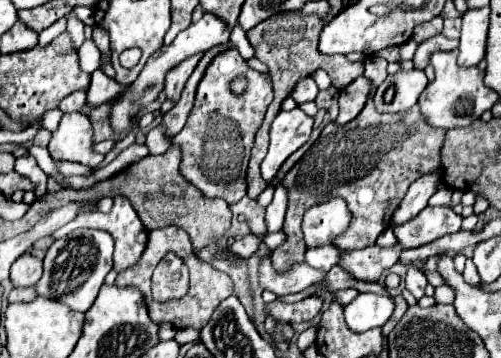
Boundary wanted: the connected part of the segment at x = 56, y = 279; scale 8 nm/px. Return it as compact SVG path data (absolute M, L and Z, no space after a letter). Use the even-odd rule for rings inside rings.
M75 230L69 236L55 240L43 260L43 276L35 284L39 296L67 304L71 310L87 312L103 286L105 276L113 266L113 236L101 230Z

